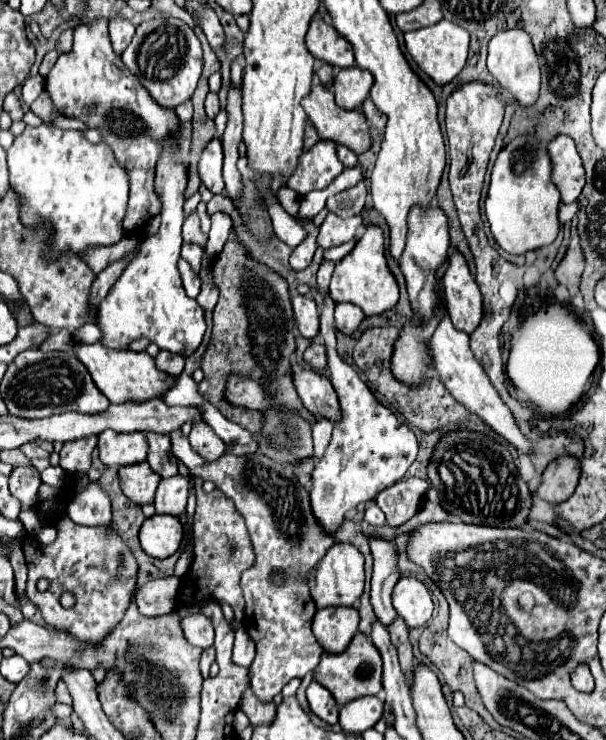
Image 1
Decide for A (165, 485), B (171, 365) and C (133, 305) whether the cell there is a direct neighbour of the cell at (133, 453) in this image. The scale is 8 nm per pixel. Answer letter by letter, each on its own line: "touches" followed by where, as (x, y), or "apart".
A: apart
B: apart
C: apart

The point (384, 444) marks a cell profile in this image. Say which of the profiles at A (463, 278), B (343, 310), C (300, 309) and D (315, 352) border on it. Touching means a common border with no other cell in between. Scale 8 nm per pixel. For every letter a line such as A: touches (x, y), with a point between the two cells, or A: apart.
A: apart
B: touches (334, 318)
C: touches (318, 324)
D: touches (326, 351)

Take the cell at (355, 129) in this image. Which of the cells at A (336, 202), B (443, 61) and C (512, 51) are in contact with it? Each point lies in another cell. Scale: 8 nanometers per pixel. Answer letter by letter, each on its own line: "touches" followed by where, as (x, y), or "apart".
A: apart
B: apart
C: apart

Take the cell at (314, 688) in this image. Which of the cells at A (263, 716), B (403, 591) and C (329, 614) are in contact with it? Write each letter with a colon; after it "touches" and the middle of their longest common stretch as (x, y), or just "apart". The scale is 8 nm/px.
A: apart
B: apart
C: apart

